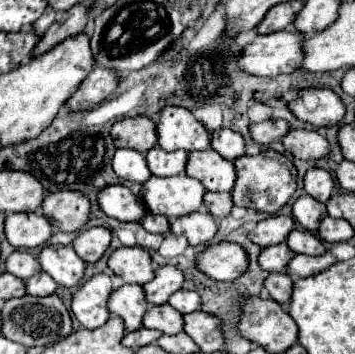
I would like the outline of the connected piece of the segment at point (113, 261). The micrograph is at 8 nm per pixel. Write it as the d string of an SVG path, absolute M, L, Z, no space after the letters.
M120 247L116 249L110 259L108 267L124 279L124 283L138 283L144 285L154 279L154 267L150 253L142 247Z

